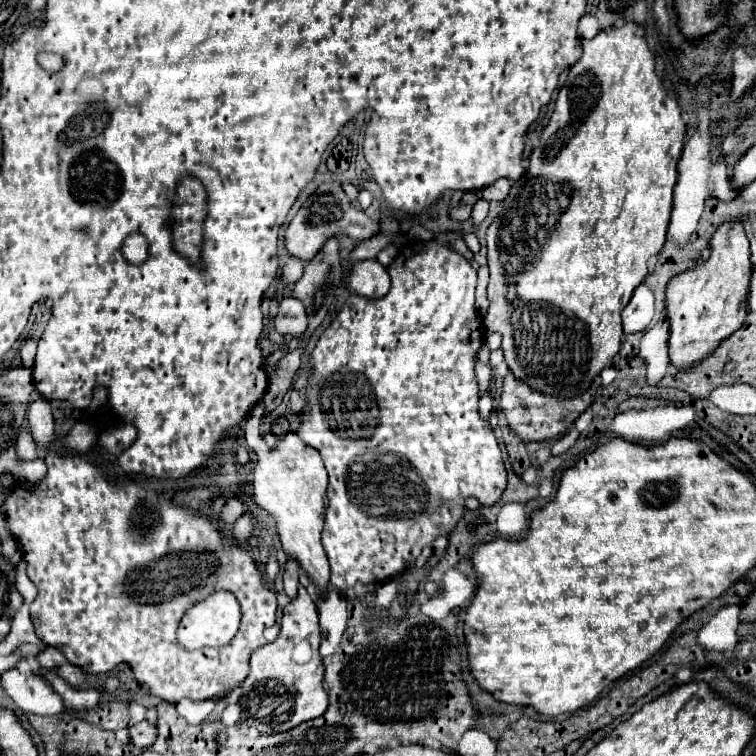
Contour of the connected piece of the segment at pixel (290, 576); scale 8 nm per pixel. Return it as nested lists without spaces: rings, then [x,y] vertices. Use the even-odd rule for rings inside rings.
[[[288,559],[284,571],[284,593],[288,595],[288,599],[296,599],[298,595],[298,565],[292,559]]]

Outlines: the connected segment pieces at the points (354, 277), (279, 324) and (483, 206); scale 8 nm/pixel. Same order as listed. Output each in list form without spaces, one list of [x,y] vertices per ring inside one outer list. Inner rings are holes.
[[[360,261],[352,267],[350,289],[364,297],[382,297],[390,289],[390,275],[378,261]]]
[[[294,297],[282,299],[280,309],[278,309],[278,315],[274,319],[274,325],[276,325],[276,329],[282,335],[300,337],[306,331],[306,327],[308,327],[304,305],[300,301],[296,301]]]
[[[484,199],[476,201],[476,205],[472,209],[472,225],[478,227],[486,219],[486,215],[488,215],[488,201],[484,201]]]

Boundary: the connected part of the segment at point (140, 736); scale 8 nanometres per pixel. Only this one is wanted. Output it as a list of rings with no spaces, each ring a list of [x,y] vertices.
[[[148,721],[134,723],[134,725],[128,727],[128,731],[130,731],[130,741],[136,747],[150,747],[156,739],[156,729]]]

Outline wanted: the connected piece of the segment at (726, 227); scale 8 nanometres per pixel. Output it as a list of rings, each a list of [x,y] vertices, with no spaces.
[[[744,221],[722,223],[710,239],[708,259],[694,269],[678,273],[668,283],[666,317],[670,319],[670,363],[688,369],[708,357],[724,337],[740,329],[748,313],[750,277],[750,241],[744,231]]]

